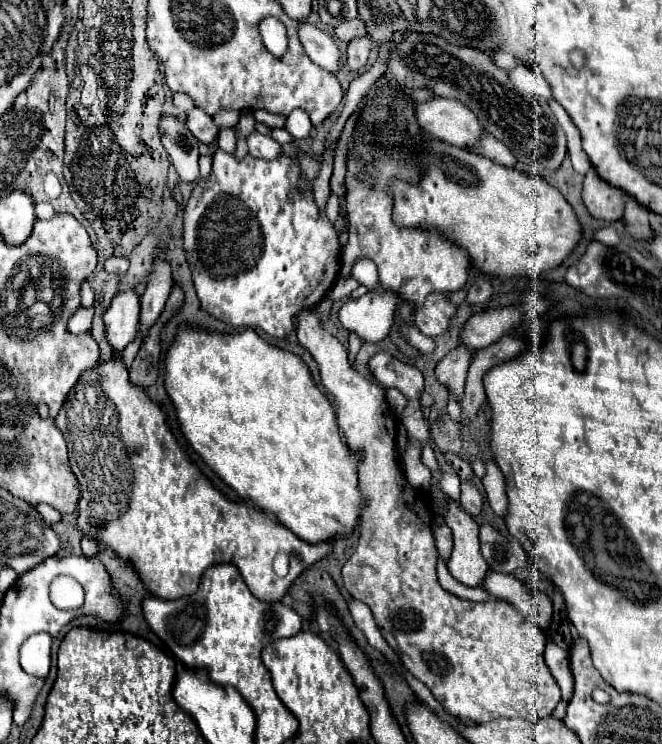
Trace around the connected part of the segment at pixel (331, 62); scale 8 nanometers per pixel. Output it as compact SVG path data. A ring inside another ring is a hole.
M301 23L299 39L301 39L309 59L315 65L337 75L337 71L341 69L341 63L339 63L339 49L337 49L337 43L333 41L333 37L329 37L327 33L323 33L321 29L317 29L311 23Z

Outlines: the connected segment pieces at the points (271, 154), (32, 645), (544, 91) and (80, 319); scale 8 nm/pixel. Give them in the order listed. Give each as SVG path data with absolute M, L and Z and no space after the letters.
M257 131L249 135L247 145L249 145L249 153L251 153L253 157L267 159L267 161L271 161L271 159L279 157L279 155L281 155L281 151L283 151L283 149L281 149L281 145L279 145L275 139L265 137L265 135L257 133Z
M47 633L31 635L19 651L21 667L25 673L45 679L49 675L49 655L51 655L51 637Z
M517 67L517 69L509 71L509 77L511 77L511 81L513 81L517 87L523 87L527 93L531 93L531 95L535 95L535 97L541 97L541 99L545 99L545 101L551 101L551 99L553 99L549 83L545 81L543 73L539 73L537 69Z
M79 305L79 309L69 317L67 329L69 329L69 333L75 333L75 335L87 333L91 329L91 321L93 321L93 309Z

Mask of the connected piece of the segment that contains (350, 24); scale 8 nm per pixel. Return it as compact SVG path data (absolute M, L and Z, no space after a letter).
M355 17L351 21L345 21L345 23L335 27L335 37L341 39L341 41L351 41L355 37L365 37L365 33L367 33L365 25L363 25L363 21L359 17Z

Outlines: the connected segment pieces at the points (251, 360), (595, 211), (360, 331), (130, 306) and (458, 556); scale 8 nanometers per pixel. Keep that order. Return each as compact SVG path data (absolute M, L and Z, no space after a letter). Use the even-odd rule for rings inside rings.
M179 329L175 343L171 345L167 359L165 359L165 389L169 397L175 403L177 419L181 425L183 435L191 443L191 447L203 457L203 461L241 497L251 499L255 505L259 505L263 511L269 511L277 517L281 525L285 525L289 531L293 531L299 539L307 543L323 543L335 537L349 537L361 523L361 511L365 507L365 497L359 493L359 481L357 481L357 465L363 459L361 449L351 451L347 443L343 443L343 435L337 425L335 409L331 401L315 387L309 367L305 361L285 349L273 347L267 341L263 341L253 329L245 329L241 335L223 335L223 333L205 333L201 329Z
M591 169L585 175L583 181L583 203L587 207L587 211L595 217L595 219L603 219L603 221L621 221L623 219L623 209L625 209L625 199L623 193L611 185L607 185L597 173L595 169Z
M391 291L365 293L345 303L339 311L339 319L347 331L357 333L363 341L381 341L389 335L397 303L399 297Z
M119 291L105 313L107 339L115 351L123 351L137 333L139 295L135 291Z
M451 499L443 519L453 531L453 553L447 563L449 573L463 585L479 587L489 571L479 551L479 525L469 513L463 513Z

